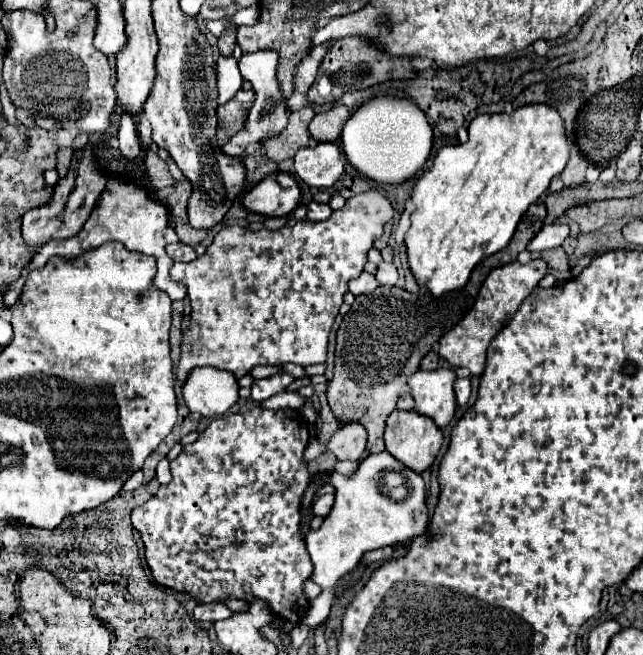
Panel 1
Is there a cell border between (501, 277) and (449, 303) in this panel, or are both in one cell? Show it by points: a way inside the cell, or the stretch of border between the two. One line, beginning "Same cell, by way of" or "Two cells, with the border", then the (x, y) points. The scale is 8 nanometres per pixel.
Two cells, with the border (436, 347), (439, 339), (447, 331), (455, 327), (459, 321), (462, 321), (471, 310), (487, 275), (493, 269), (517, 260)

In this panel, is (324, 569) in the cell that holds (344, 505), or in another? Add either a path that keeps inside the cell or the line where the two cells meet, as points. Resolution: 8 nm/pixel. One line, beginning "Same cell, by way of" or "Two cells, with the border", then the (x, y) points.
Same cell, by way of (336, 538)

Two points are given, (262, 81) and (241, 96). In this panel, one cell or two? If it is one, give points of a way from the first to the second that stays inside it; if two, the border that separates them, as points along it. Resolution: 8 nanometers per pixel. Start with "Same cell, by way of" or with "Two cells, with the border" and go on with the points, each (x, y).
Two cells, with the border (220, 146), (228, 143), (228, 140), (233, 135), (236, 135), (244, 128), (248, 117), (248, 110), (251, 110), (253, 106), (253, 90)

